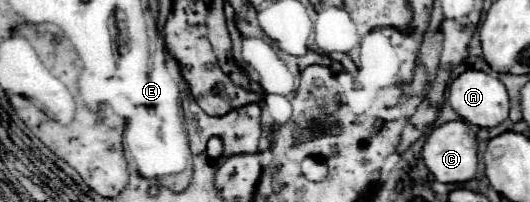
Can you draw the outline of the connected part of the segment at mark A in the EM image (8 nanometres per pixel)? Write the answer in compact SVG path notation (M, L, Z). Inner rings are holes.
M467 69L449 85L449 103L453 111L471 125L477 127L495 127L501 125L509 115L509 97L505 93L505 85L489 73Z

